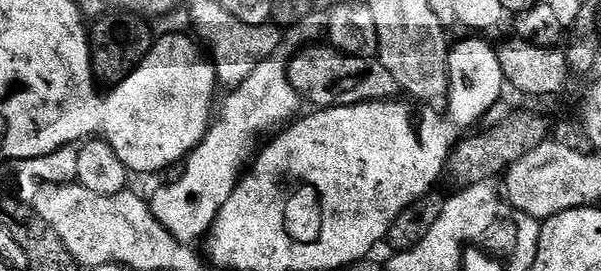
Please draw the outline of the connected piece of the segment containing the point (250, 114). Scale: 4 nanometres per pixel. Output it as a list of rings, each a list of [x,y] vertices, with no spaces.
[[[279,55],[256,63],[252,73],[227,95],[207,126],[207,134],[199,140],[199,146],[182,162],[183,174],[172,185],[171,182],[164,184],[163,189],[148,200],[153,217],[180,242],[194,242],[198,233],[203,235],[210,230],[219,208],[227,202],[245,166],[252,160],[253,151],[260,148],[259,133],[278,130],[300,112],[300,102],[287,79],[287,61]]]

